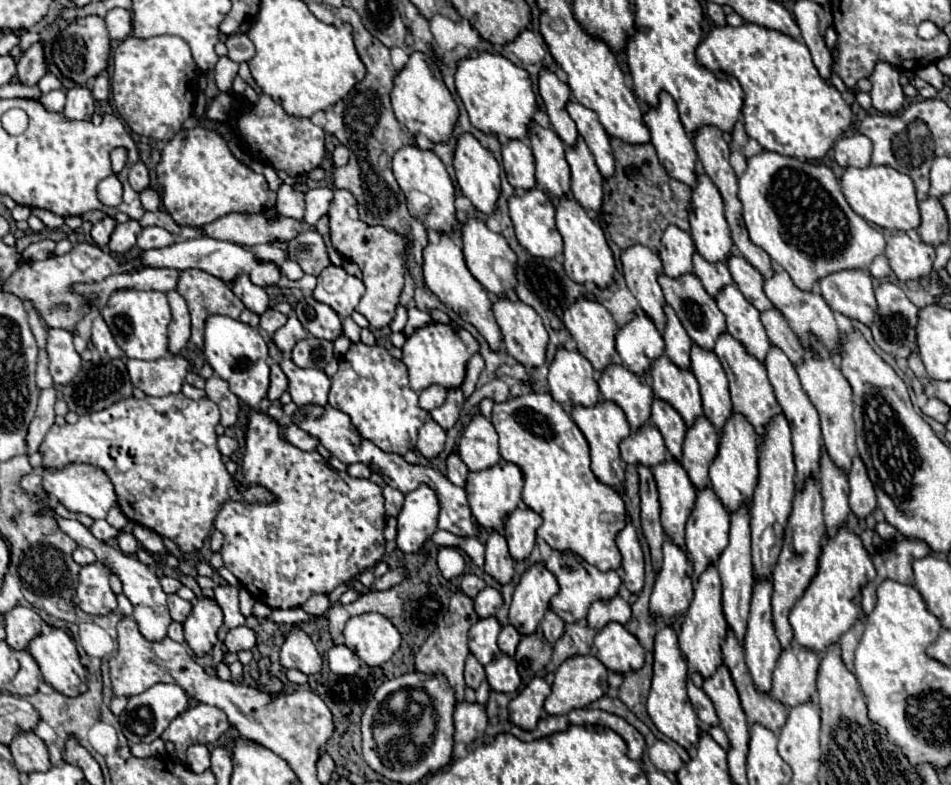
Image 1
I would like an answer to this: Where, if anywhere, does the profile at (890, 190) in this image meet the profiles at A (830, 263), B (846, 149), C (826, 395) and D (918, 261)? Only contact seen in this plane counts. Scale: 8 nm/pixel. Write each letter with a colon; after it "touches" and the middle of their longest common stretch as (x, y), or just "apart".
A: touches (857, 212)
B: touches (857, 166)
C: apart
D: touches (899, 231)

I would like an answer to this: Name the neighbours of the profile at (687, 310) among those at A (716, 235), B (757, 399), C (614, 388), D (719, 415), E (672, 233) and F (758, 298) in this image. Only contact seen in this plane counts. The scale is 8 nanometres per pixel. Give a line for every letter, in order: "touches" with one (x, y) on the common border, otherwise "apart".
A: apart
B: touches (716, 340)
C: apart
D: touches (702, 348)
E: touches (676, 278)
F: apart

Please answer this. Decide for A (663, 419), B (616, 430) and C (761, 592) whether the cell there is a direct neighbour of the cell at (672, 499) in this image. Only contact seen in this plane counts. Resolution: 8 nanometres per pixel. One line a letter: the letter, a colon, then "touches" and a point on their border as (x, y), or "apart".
A: touches (674, 458)
B: apart
C: apart

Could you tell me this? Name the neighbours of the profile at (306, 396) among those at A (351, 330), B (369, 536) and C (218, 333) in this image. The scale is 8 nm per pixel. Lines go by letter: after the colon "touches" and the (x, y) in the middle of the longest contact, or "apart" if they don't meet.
A: apart
B: apart
C: touches (267, 348)

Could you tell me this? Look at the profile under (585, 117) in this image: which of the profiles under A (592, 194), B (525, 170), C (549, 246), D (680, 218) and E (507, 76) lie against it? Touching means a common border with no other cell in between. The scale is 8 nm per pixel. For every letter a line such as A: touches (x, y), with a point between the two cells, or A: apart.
A: touches (593, 156)
B: apart
C: apart
D: touches (614, 160)
E: apart

